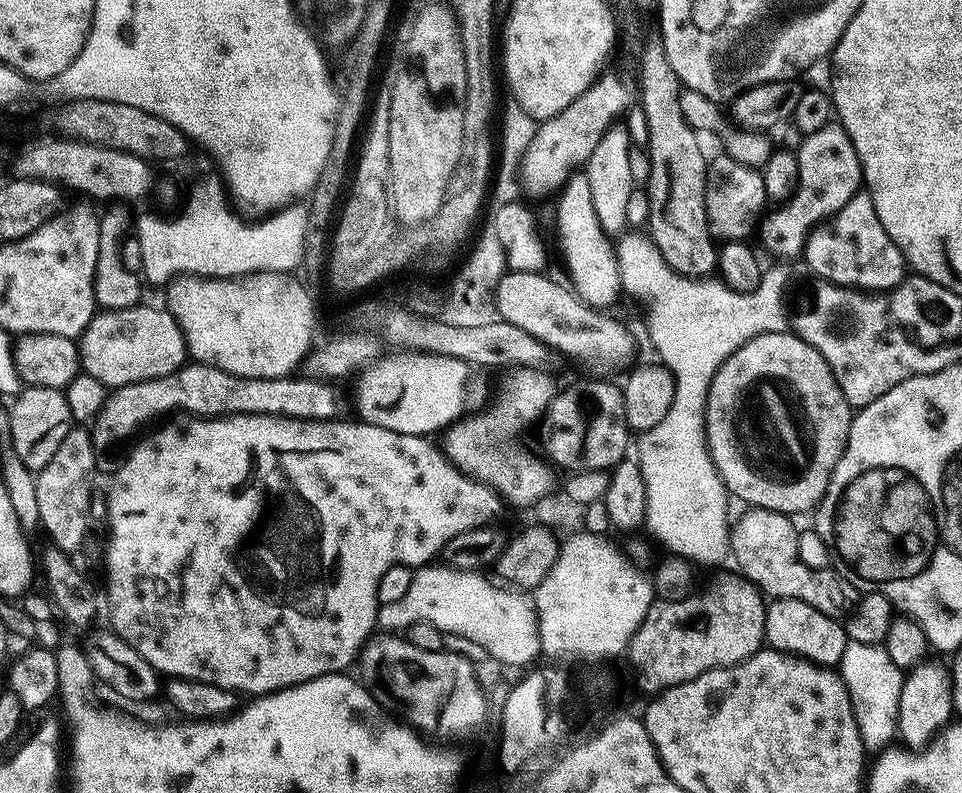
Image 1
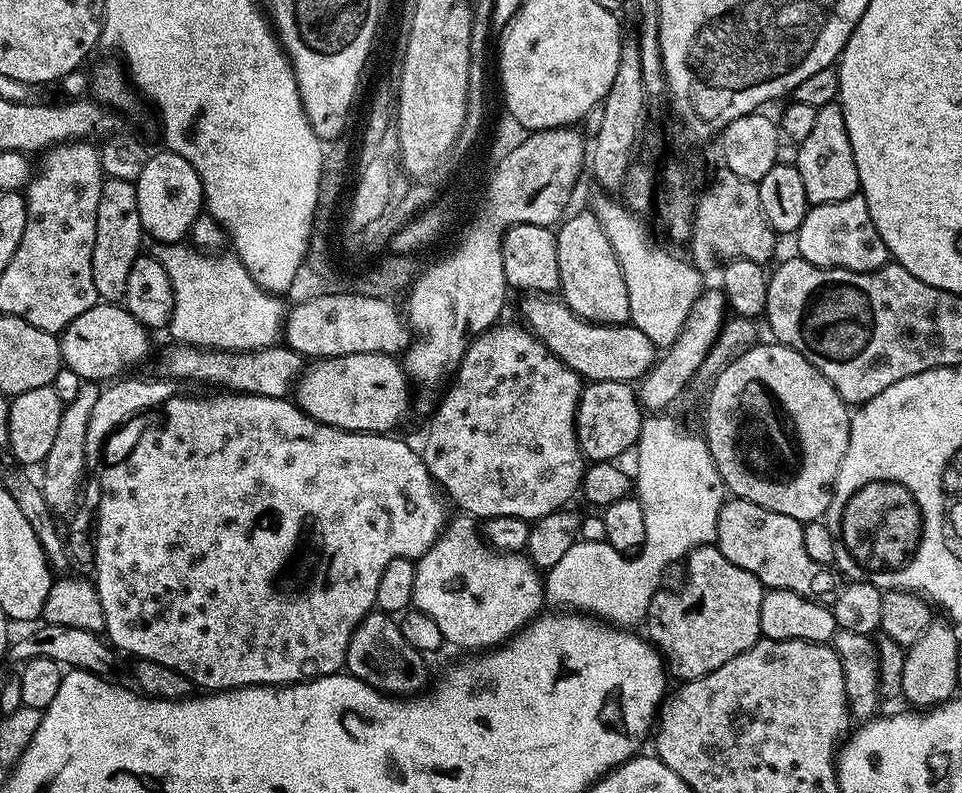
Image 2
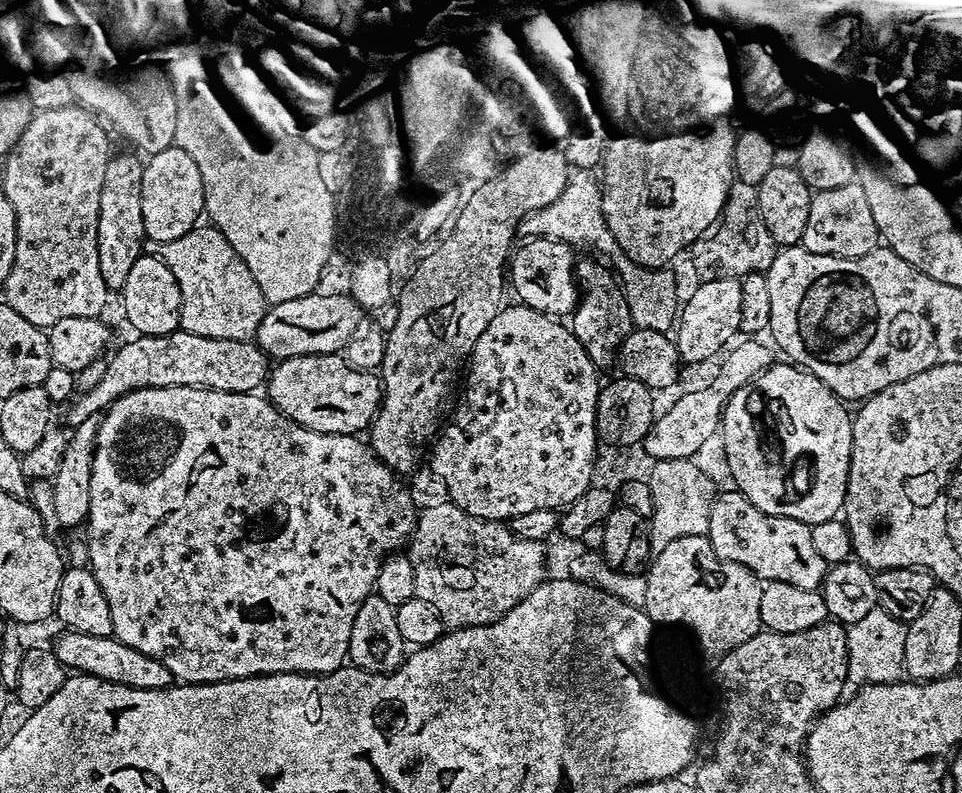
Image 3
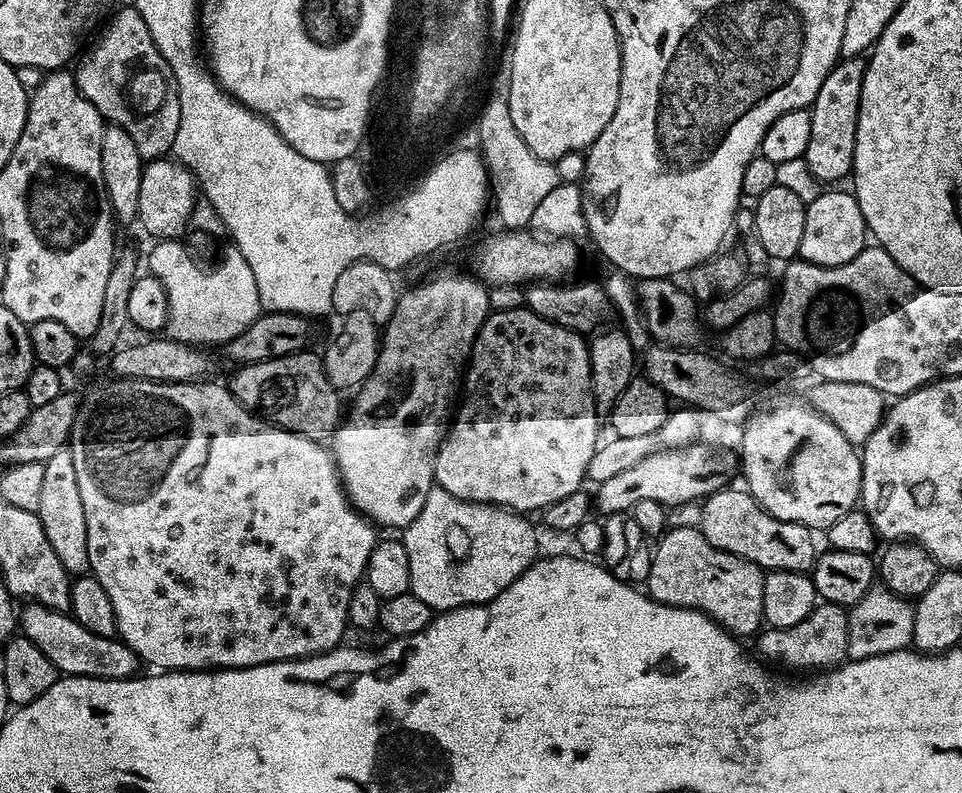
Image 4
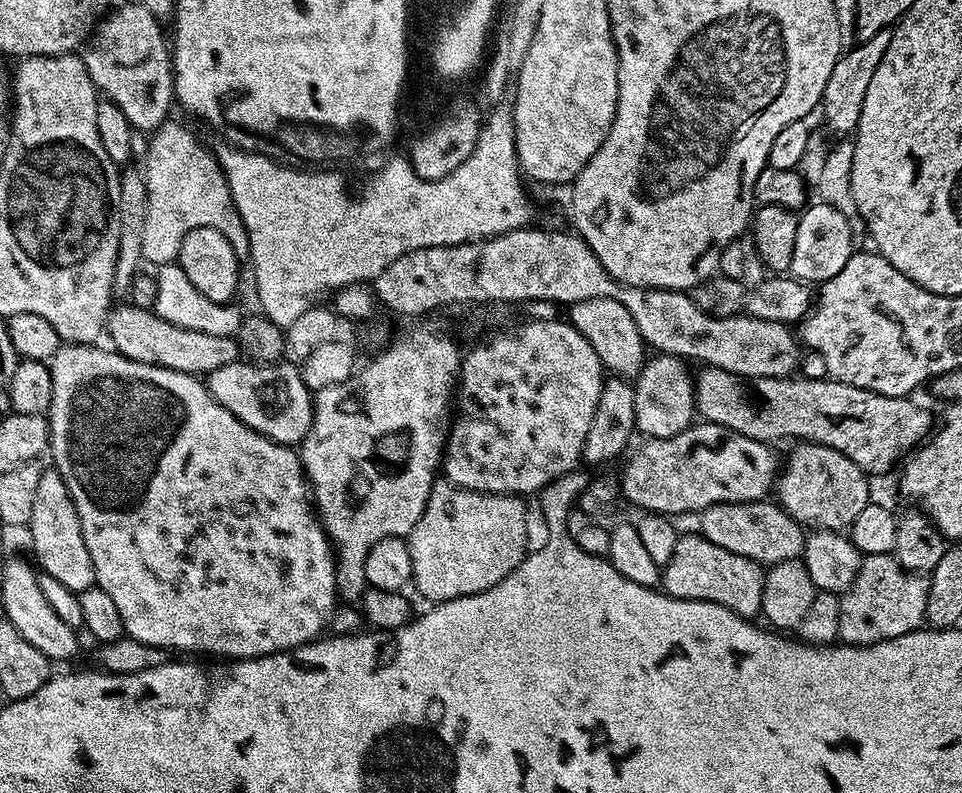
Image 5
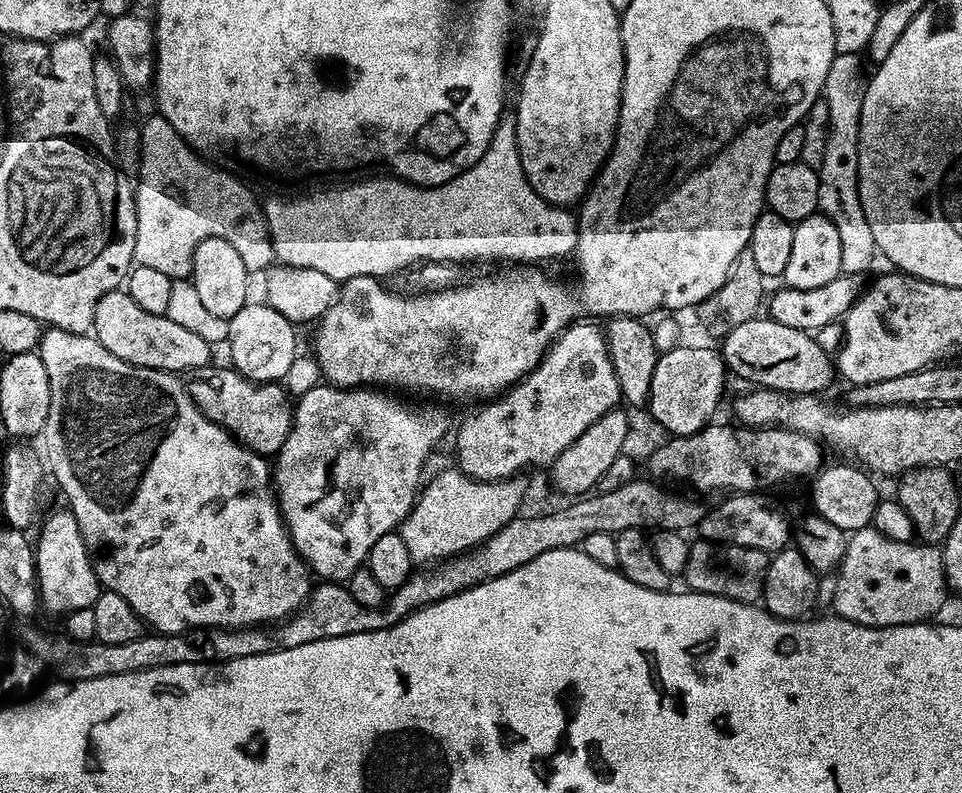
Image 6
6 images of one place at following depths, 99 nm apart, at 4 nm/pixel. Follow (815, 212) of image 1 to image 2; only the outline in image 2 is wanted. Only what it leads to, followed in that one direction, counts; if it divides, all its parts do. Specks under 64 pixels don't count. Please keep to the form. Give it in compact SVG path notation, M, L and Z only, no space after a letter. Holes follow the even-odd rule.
M833 102L816 109L814 127L795 149L794 163L802 174L809 205L838 202L860 192L858 166L854 162L854 150L850 146L850 134L846 134L846 118L839 103Z

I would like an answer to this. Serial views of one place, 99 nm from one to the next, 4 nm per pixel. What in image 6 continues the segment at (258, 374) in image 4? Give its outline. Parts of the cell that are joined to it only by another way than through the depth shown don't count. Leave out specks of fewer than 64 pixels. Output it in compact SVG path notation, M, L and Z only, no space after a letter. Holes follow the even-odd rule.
M215 366L190 368L187 372L183 373L182 379L185 390L190 394L192 401L198 406L198 410L202 414L206 414L206 418L210 418L218 426L225 428L240 443L265 458L275 457L276 453L280 451L280 448L284 445L286 438L290 434L294 417L294 400L283 383L258 384L246 379L246 377L231 366L225 366L225 368L215 368Z

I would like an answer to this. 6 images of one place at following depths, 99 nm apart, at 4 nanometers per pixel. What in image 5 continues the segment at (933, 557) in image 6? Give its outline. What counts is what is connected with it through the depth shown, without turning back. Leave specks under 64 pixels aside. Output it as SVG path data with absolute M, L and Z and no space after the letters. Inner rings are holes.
M891 553L864 556L861 559L858 577L840 596L839 641L854 646L868 645L919 631L927 619L925 612L926 604L929 601L930 584L931 581L925 575L905 571Z

